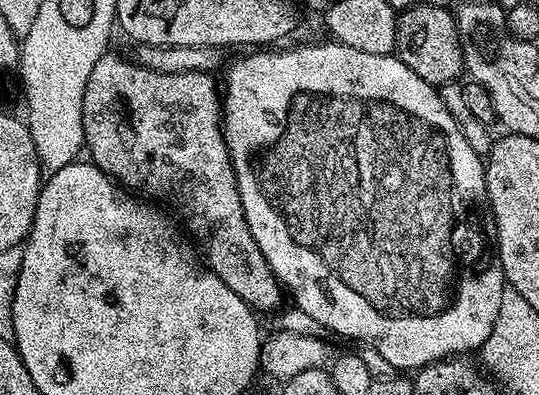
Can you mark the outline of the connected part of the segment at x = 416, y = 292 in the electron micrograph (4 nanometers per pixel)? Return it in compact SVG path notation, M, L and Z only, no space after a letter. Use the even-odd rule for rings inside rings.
M324 41L313 42L310 46L293 46L290 50L257 48L252 52L242 53L245 55L242 58L235 59L234 62L232 59L224 71L224 73L226 72L225 86L223 82L223 129L225 131L225 143L229 149L229 154L233 158L233 171L237 177L237 191L241 197L245 219L251 228L251 234L255 236L255 242L259 244L259 250L263 252L271 272L287 291L288 297L289 294L293 297L294 304L307 317L314 318L319 325L326 326L327 329L334 330L335 333L342 334L345 338L354 338L357 344L368 343L368 345L375 347L379 352L379 356L383 356L383 360L387 360L387 364L391 364L394 371L416 372L422 366L437 362L441 358L465 356L470 353L468 350L473 350L473 352L480 351L481 345L487 340L487 336L491 336L491 328L495 328L495 316L499 316L499 304L503 304L503 292L507 288L505 273L501 267L500 260L496 256L494 247L490 243L489 246L485 243L485 237L488 234L490 237L494 233L495 227L487 217L484 209L482 209L483 211L473 210L480 202L482 205L486 201L485 162L482 155L474 152L471 144L467 144L467 140L463 140L463 132L457 127L457 121L453 119L453 114L445 106L445 99L441 97L438 87L427 84L427 80L415 76L415 72L411 72L411 68L407 68L407 64L403 64L400 58L393 54L371 56L371 52L359 52L359 48L344 46L342 42Z

